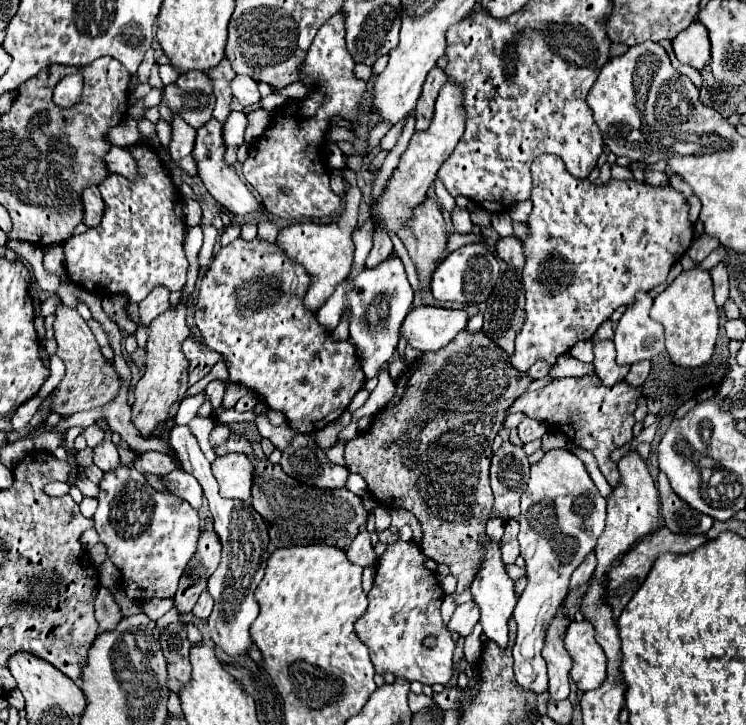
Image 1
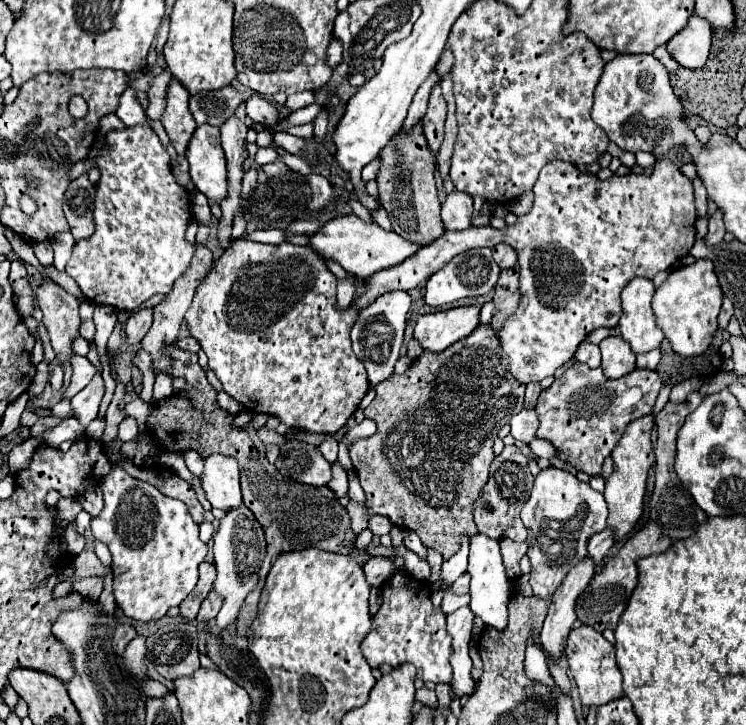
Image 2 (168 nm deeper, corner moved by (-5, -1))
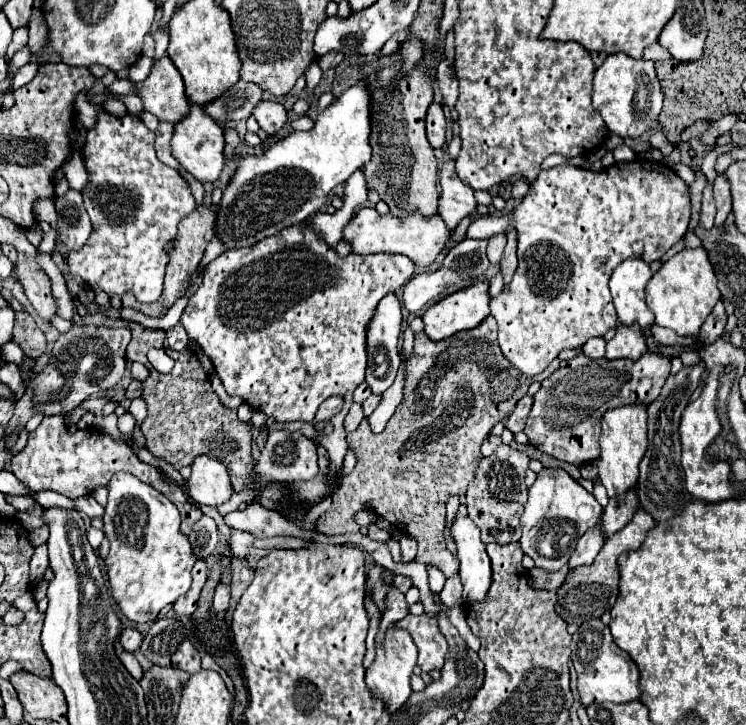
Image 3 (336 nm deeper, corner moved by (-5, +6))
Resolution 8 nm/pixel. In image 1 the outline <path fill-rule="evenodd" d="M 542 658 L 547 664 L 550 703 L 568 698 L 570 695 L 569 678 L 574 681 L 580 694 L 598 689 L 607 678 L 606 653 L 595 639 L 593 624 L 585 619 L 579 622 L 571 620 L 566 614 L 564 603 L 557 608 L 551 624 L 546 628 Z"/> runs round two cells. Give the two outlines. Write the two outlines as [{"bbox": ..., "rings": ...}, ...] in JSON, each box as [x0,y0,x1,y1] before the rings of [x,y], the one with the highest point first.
[{"bbox":[542,603,573,703],"rings":[[[563,603],[557,608],[551,624],[546,628],[542,658],[547,664],[550,703],[566,700],[570,695],[569,673],[573,661],[565,648],[565,636],[571,621]]]},{"bbox":[565,619,607,693],"rings":[[[585,619],[579,622],[572,620],[571,624],[568,625],[567,634],[565,636],[565,648],[568,649],[573,661],[569,678],[574,681],[579,693],[598,689],[607,678],[607,658],[606,653],[595,639],[593,624]]]}]

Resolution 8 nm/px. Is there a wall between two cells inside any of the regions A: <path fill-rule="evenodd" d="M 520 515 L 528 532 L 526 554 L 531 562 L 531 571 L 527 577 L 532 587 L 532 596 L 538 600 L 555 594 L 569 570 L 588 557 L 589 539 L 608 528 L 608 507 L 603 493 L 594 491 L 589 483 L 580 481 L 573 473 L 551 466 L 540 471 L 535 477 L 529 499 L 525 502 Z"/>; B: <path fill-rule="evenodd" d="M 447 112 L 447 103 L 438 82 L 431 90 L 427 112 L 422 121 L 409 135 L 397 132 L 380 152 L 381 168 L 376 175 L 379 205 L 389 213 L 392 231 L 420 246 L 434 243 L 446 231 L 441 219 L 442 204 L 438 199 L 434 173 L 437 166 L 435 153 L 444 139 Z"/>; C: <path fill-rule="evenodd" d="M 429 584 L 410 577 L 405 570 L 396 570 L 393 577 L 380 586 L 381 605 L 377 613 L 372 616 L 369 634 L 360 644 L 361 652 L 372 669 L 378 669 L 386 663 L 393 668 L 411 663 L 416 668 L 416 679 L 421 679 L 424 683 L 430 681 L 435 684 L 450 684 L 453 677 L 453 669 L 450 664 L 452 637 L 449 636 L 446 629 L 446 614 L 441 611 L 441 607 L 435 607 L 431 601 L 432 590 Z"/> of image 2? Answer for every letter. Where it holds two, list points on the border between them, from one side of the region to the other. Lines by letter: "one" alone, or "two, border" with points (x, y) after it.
A: one
B: two, border (421, 122), (421, 128), (428, 148), (434, 153)
C: one

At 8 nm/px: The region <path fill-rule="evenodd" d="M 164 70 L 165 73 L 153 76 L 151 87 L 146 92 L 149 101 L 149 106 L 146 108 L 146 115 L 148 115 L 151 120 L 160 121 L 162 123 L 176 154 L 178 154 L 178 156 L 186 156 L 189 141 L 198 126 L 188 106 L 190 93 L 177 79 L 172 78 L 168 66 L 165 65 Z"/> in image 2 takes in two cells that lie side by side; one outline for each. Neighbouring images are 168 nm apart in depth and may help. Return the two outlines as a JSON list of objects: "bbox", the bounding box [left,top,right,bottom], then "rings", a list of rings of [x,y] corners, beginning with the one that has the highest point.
[{"bbox":[146,66,172,121],"rings":[[[164,66],[165,73],[153,76],[151,87],[146,92],[149,106],[146,108],[146,115],[153,121],[160,121],[162,113],[166,108],[166,94],[172,75],[168,66]]]},{"bbox":[160,78,198,156],"rings":[[[171,78],[167,88],[166,108],[160,122],[178,156],[186,156],[189,141],[198,126],[189,110],[189,96],[189,91],[177,79]]]}]

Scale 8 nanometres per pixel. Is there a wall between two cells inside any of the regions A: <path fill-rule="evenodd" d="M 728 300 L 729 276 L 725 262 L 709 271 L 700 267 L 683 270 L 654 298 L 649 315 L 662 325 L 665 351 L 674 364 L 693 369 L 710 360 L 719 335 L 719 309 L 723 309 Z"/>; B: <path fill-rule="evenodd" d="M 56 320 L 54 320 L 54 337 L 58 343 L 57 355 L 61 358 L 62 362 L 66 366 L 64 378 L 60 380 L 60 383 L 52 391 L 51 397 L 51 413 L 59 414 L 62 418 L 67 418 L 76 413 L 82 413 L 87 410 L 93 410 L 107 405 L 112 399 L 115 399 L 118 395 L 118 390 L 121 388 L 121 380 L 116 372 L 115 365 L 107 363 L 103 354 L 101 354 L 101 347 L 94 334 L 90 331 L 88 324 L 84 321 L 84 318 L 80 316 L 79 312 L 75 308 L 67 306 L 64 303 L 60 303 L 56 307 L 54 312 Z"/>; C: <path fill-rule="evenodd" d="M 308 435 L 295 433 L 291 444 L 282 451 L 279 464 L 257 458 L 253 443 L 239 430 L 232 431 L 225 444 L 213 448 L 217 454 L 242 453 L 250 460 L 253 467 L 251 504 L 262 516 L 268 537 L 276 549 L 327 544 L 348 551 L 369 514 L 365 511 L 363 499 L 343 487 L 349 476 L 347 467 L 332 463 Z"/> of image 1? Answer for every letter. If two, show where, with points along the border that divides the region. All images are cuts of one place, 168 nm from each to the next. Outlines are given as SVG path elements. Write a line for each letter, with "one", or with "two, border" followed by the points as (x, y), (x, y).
A: two, border (709, 271), (712, 280), (714, 303), (718, 309)
B: one
C: two, border (279, 464), (286, 473), (303, 483), (322, 488), (342, 487)

